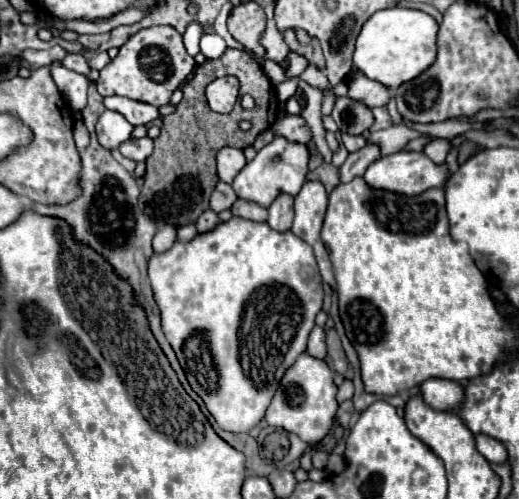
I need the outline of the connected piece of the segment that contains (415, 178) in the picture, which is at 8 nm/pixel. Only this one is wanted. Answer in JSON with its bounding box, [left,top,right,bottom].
[363,151,451,195]

